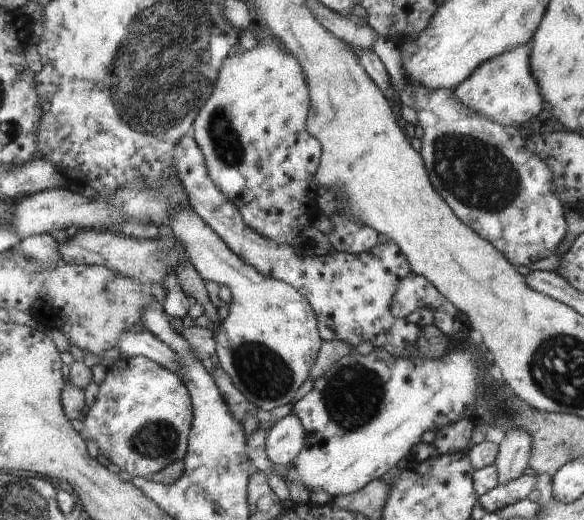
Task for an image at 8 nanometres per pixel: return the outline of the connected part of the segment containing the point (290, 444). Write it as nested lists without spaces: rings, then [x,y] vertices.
[[[293,413],[282,418],[268,431],[264,446],[274,465],[290,465],[305,446],[305,430],[301,420]]]

